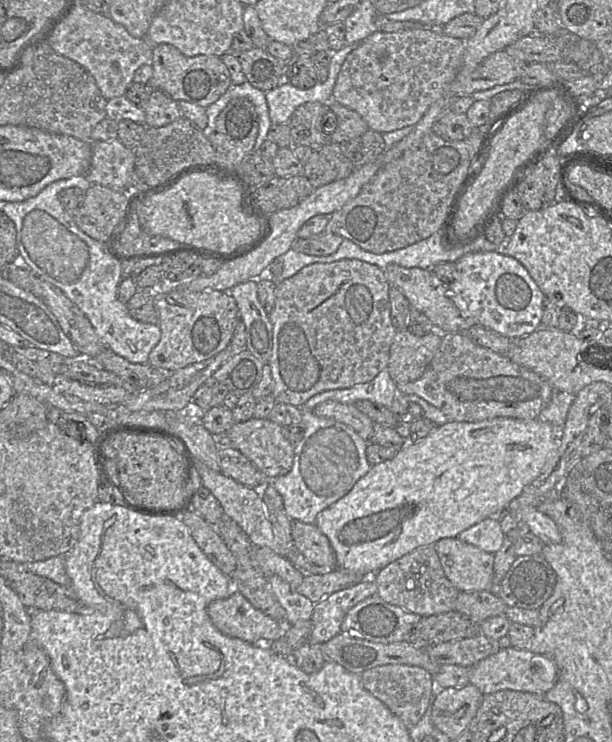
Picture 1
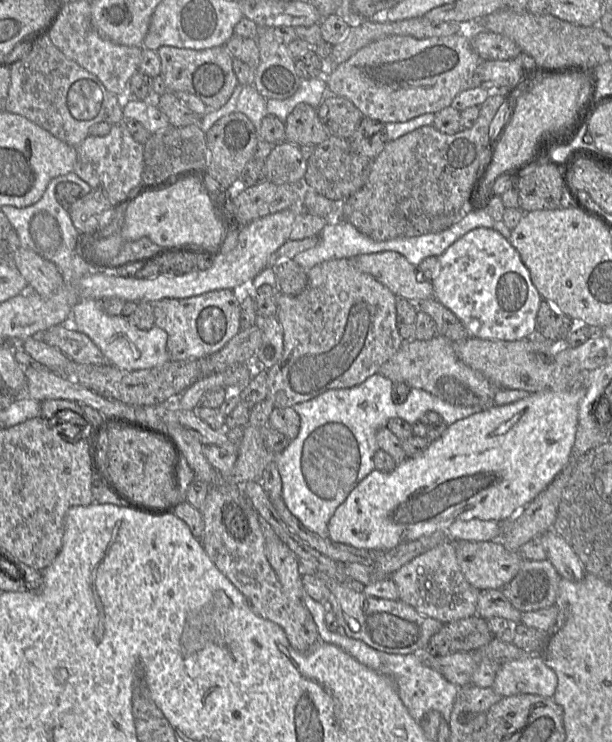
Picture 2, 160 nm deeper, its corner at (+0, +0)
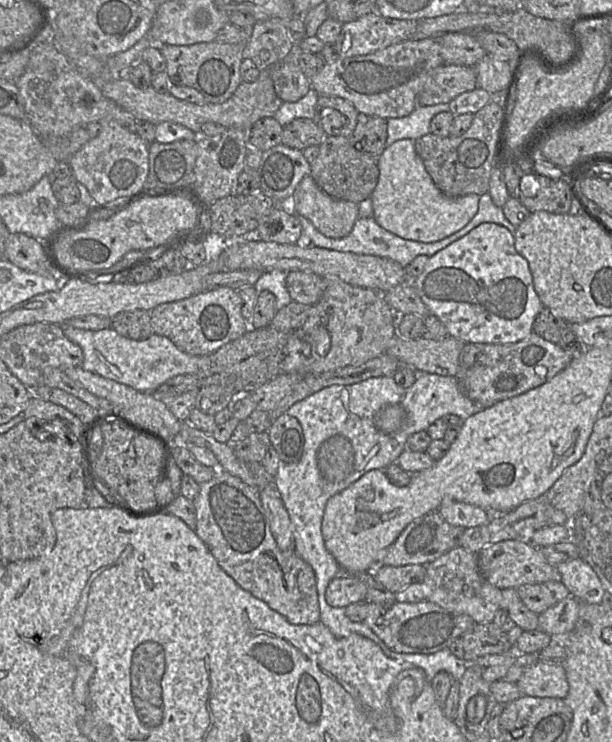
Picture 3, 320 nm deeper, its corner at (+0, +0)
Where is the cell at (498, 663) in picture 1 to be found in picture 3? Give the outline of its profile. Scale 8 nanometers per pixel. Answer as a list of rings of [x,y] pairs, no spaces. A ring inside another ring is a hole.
[[[539,660],[517,680],[522,695],[564,699],[568,693],[565,669],[561,664]]]

